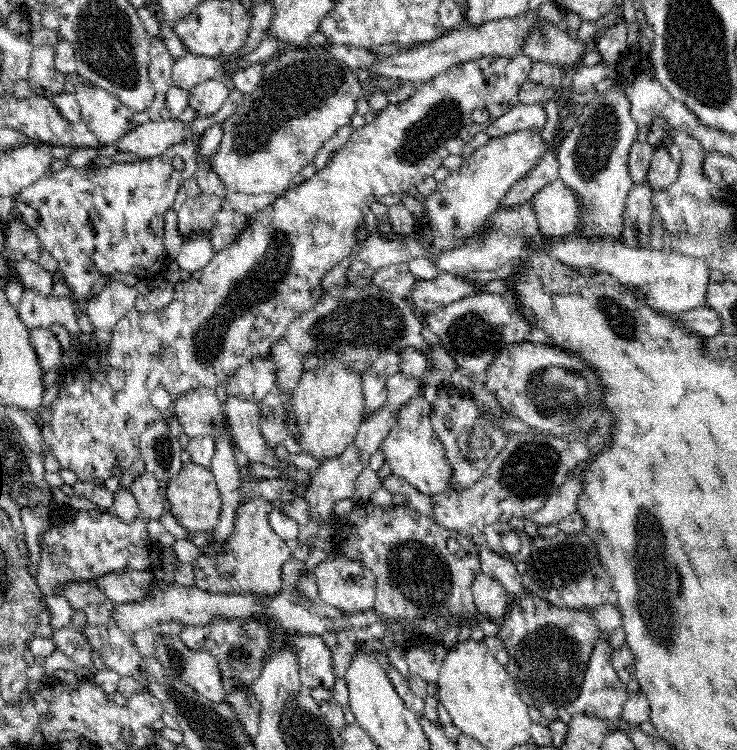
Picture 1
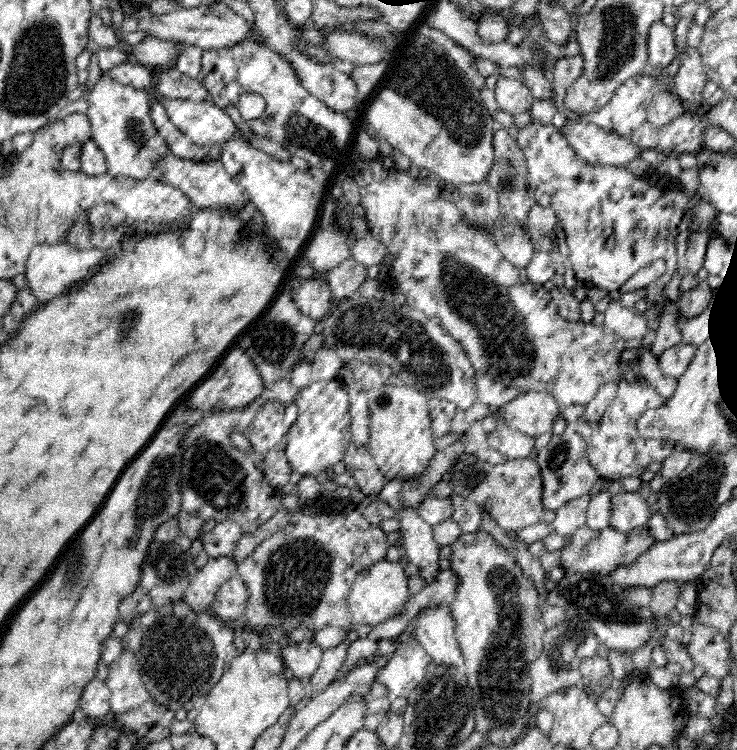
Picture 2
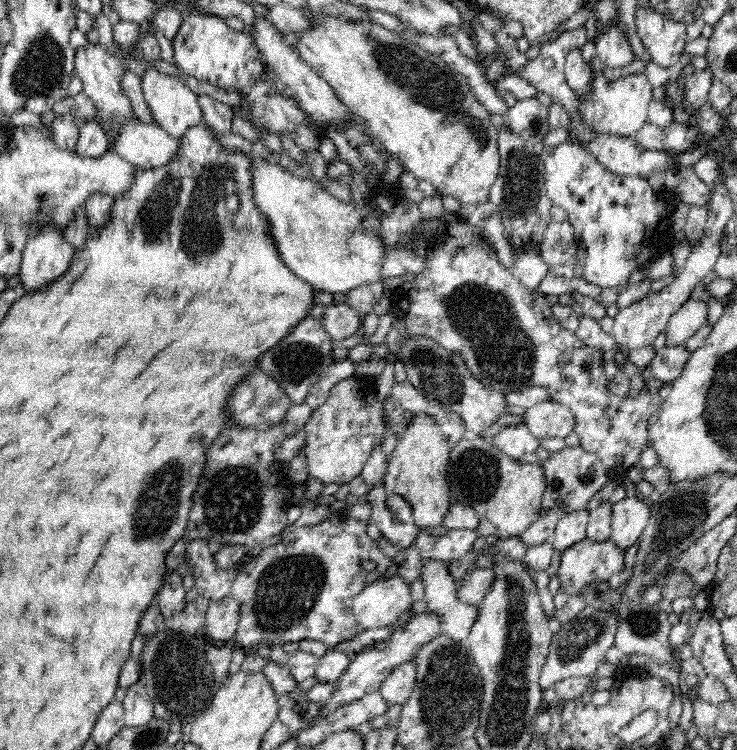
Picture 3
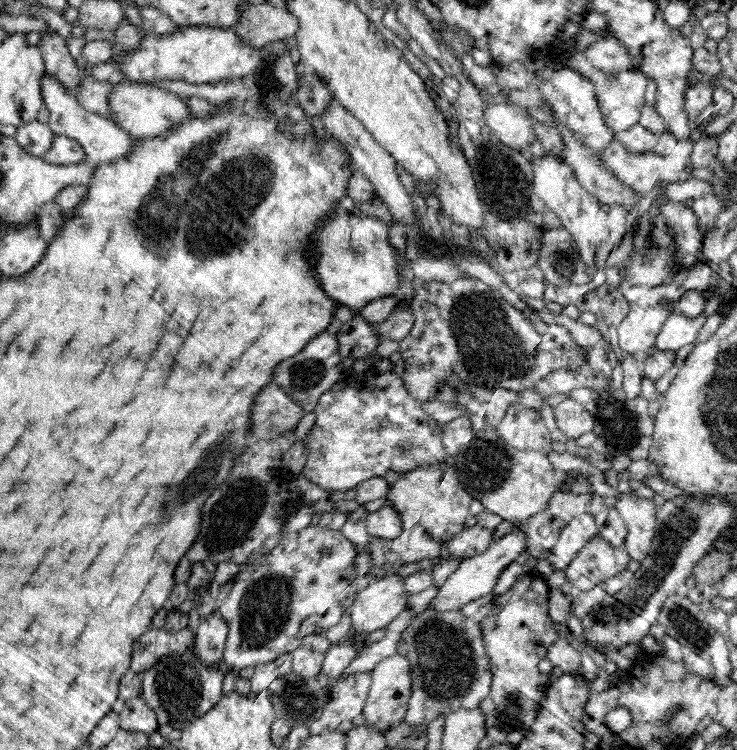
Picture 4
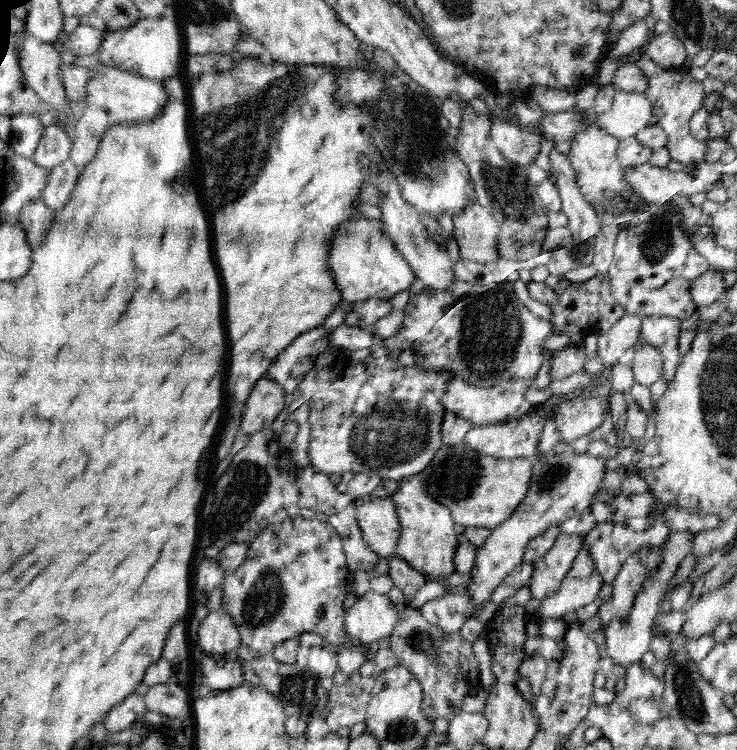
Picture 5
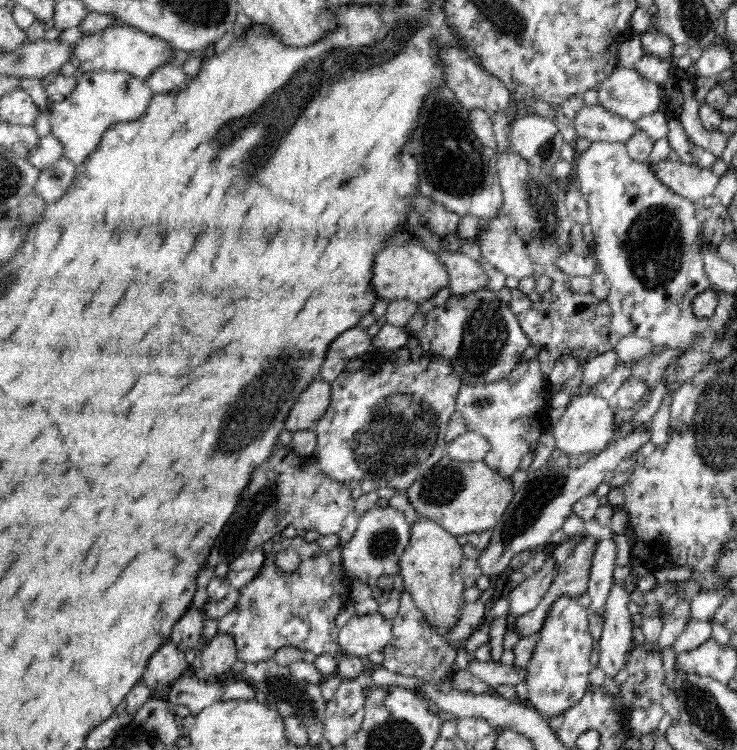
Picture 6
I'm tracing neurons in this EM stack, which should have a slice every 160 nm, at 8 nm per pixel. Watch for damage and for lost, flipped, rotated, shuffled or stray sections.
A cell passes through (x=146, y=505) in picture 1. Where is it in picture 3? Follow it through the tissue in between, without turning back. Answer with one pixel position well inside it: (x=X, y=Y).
(x=573, y=527)

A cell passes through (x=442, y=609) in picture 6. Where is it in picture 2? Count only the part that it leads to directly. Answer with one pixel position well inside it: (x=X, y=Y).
(x=402, y=441)

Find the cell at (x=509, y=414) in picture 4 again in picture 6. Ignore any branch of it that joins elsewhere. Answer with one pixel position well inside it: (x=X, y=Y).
(x=470, y=447)

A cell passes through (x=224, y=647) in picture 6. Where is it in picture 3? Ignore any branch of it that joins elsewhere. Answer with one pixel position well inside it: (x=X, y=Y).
(x=222, y=620)

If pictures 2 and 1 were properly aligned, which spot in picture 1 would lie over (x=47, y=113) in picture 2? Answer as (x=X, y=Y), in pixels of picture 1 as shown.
(x=687, y=106)

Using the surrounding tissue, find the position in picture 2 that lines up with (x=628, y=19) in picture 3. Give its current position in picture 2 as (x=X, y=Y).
(x=622, y=17)

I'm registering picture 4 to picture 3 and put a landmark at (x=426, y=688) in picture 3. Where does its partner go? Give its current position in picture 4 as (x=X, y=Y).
(x=424, y=673)

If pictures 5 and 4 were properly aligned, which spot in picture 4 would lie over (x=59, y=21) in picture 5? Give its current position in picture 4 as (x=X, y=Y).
(x=57, y=33)

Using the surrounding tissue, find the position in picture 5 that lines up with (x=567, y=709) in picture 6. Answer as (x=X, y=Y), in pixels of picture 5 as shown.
(x=572, y=714)

